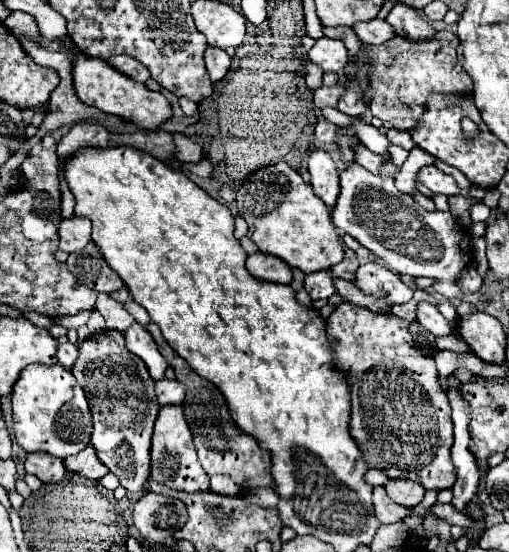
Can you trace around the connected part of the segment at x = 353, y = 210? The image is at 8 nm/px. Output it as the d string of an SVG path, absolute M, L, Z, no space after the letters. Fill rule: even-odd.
M358 163L348 165L340 173L340 195L332 211L332 223L340 233L352 235L362 247L378 255L390 271L398 275L438 279L432 283L438 293L460 297L473 307L490 302L481 291L464 293L454 283L458 273L472 261L472 247L470 237L466 237L452 213L424 211L410 195L400 193L390 177L372 175Z

